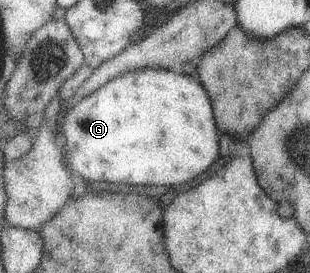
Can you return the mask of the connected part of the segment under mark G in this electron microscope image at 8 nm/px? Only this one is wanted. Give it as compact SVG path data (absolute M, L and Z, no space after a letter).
M145 68L138 69L128 74L115 78L112 82L105 84L104 88L97 90L93 95L90 95L86 100L81 102L70 114L65 116L63 134L67 138L67 143L63 146L65 152L65 161L69 166L74 176L83 177L87 182L105 182L112 187L125 189L127 186L165 186L171 189L176 188L184 190L191 187L193 182L199 180L209 174L221 159L221 132L220 125L217 121L216 109L214 108L214 101L209 93L209 90L204 86L199 76L188 76L182 74L177 69L163 69L163 68Z

